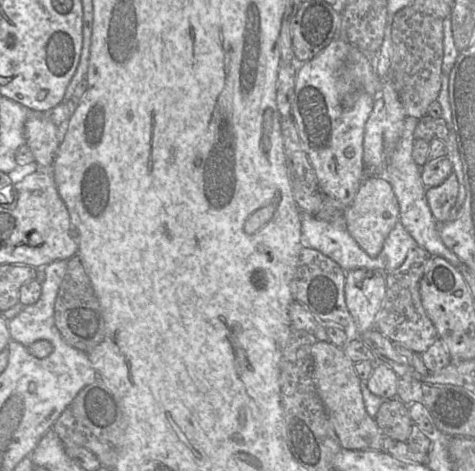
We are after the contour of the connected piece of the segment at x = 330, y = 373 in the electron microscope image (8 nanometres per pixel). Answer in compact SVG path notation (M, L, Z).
M317 341L312 346L312 356L317 391L342 449L382 451L384 435L375 419L366 411L355 363L347 357L344 349L330 342Z

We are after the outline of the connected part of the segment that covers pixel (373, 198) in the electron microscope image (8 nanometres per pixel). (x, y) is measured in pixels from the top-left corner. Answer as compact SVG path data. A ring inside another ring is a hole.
M370 176L362 181L354 200L345 209L345 227L370 257L377 257L386 238L399 222L399 214L399 204L391 184L383 177Z

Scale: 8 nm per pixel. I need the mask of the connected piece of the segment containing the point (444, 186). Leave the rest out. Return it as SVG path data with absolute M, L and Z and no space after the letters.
M452 173L441 185L428 187L426 199L435 220L440 222L449 221L451 208L459 193L459 183L456 174Z

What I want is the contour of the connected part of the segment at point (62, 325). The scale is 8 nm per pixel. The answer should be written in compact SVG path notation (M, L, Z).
M78 256L67 262L67 270L60 284L54 305L54 321L67 344L88 353L105 337L105 321L100 303L94 293L90 279Z

